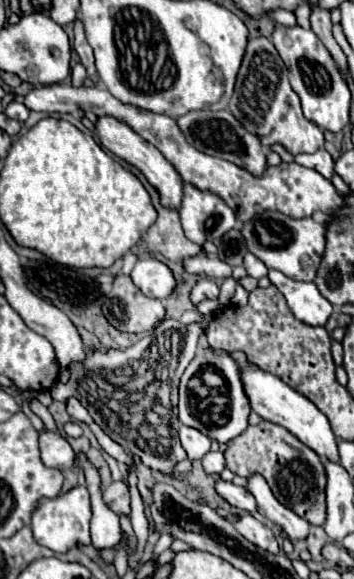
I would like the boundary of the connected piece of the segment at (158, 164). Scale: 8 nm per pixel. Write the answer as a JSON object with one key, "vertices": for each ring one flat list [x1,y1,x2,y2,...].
{"vertices":[[105,114,103,118,97,118,97,120,95,120,95,132,97,132,101,144,103,144,107,150,111,150,111,152,117,154,119,158,123,158,123,160,127,160,129,164,133,164,135,168,139,168,139,170,145,174,145,178,147,178,155,188,159,188,163,206,167,206,167,208,179,208,179,206,181,206,183,180,181,180,181,176,177,174,177,170,163,158,163,154,161,154,153,144,149,144,143,136,135,134,135,132,131,130,131,126,127,126,127,122,119,122,119,118,111,118,111,116,107,116,107,114]]}

